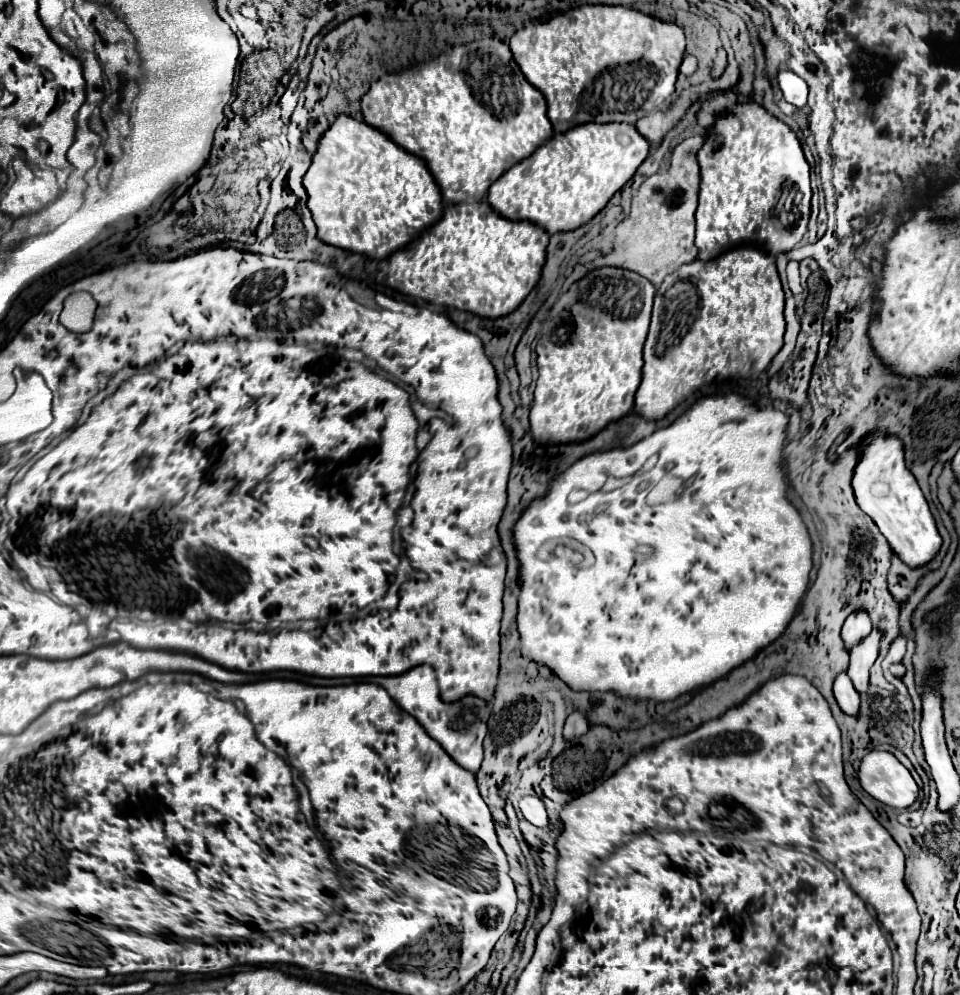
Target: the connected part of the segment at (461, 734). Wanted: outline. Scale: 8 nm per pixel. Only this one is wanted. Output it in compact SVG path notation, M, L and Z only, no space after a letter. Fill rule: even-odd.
M428 665L414 667L406 675L398 675L398 677L372 677L372 683L378 683L380 687L384 687L388 691L388 695L406 713L414 715L414 719L418 719L418 723L426 729L426 733L432 739L436 739L444 747L444 751L460 767L466 767L472 773L478 771L478 767L482 763L482 739L486 735L486 723L490 717L490 705L488 703L484 703L482 699L476 699L476 697L468 697L468 699L462 699L458 703L446 705L440 699L434 669Z

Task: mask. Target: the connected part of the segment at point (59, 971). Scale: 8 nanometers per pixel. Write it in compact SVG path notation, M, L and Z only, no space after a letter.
M16 953L16 977L28 971L46 971L54 975L64 975L70 979L104 979L108 975L106 967L82 967L82 965L70 965L62 961L54 961L50 957L38 955L38 953Z

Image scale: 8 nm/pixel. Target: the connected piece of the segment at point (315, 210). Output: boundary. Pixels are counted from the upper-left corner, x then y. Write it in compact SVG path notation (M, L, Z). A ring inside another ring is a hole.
M350 115L336 117L336 121L322 133L318 151L304 175L304 187L308 193L308 209L312 211L312 219L318 227L318 239L372 259L384 259L386 255L406 247L422 229L430 227L442 215L440 187L426 163L398 147L392 139L386 139L386 135L376 127Z

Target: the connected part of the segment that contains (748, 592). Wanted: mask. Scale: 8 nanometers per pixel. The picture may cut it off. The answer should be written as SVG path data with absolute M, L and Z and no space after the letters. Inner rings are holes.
M722 393L722 395L706 395L692 403L674 423L668 427L656 429L652 435L640 439L638 443L630 447L618 447L610 451L596 451L590 453L578 461L574 461L554 483L550 483L550 491L542 495L542 499L534 499L530 507L526 507L520 517L516 519L512 527L512 543L516 549L518 559L518 577L522 581L520 593L518 593L518 633L522 641L522 657L538 663L558 679L562 679L572 691L588 691L588 693L614 693L622 701L626 699L650 699L658 703L676 701L680 695L694 693L700 689L706 689L714 685L716 681L730 675L736 667L744 665L756 653L772 645L776 639L780 639L794 615L798 613L802 599L810 585L810 571L814 567L814 547L810 541L810 533L802 521L800 511L788 501L786 491L786 457L784 457L784 443L788 437L788 415L780 409L768 405L756 405L748 397L736 395L736 393ZM664 475L676 475L688 481L690 477L690 497L682 497L674 503L664 503L658 507L638 507L640 501L646 497L646 489L652 489ZM618 479L620 485L618 491L608 491L608 481ZM574 489L584 491L584 499L578 503L572 503L568 497ZM648 543L656 549L652 557L638 557L632 553L636 545ZM618 563L618 575L610 575L610 567ZM620 581L626 581L626 587L620 585Z

